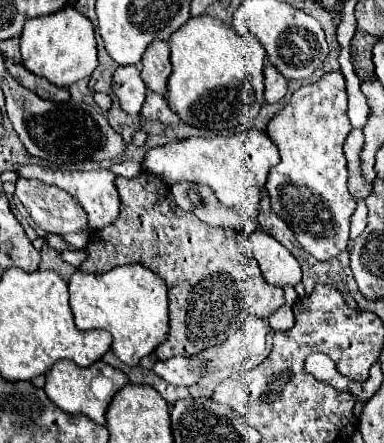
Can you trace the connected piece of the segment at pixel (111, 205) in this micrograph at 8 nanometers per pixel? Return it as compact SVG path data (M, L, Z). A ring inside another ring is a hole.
M22 164L22 166L18 166L16 174L24 176L24 178L38 178L38 180L56 184L56 186L64 188L68 194L76 196L76 200L80 200L82 208L88 212L88 220L90 220L90 224L92 224L94 230L112 224L112 220L116 220L120 216L120 212L118 212L120 210L120 196L118 196L116 184L114 184L116 176L110 170L96 169L92 171L62 172L62 170L42 168L38 164Z

